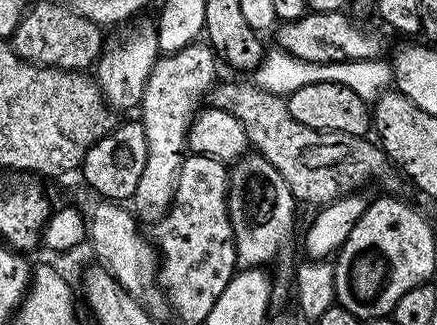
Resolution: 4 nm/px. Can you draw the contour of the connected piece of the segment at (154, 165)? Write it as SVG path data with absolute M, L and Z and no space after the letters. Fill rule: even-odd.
M196 41L177 52L162 54L147 77L147 89L143 91L139 108L139 122L147 133L147 165L143 165L143 177L135 185L131 200L132 210L138 220L156 221L169 210L177 174L187 151L189 127L203 100L218 82L219 60L208 42ZM202 99L202 103L201 103Z

